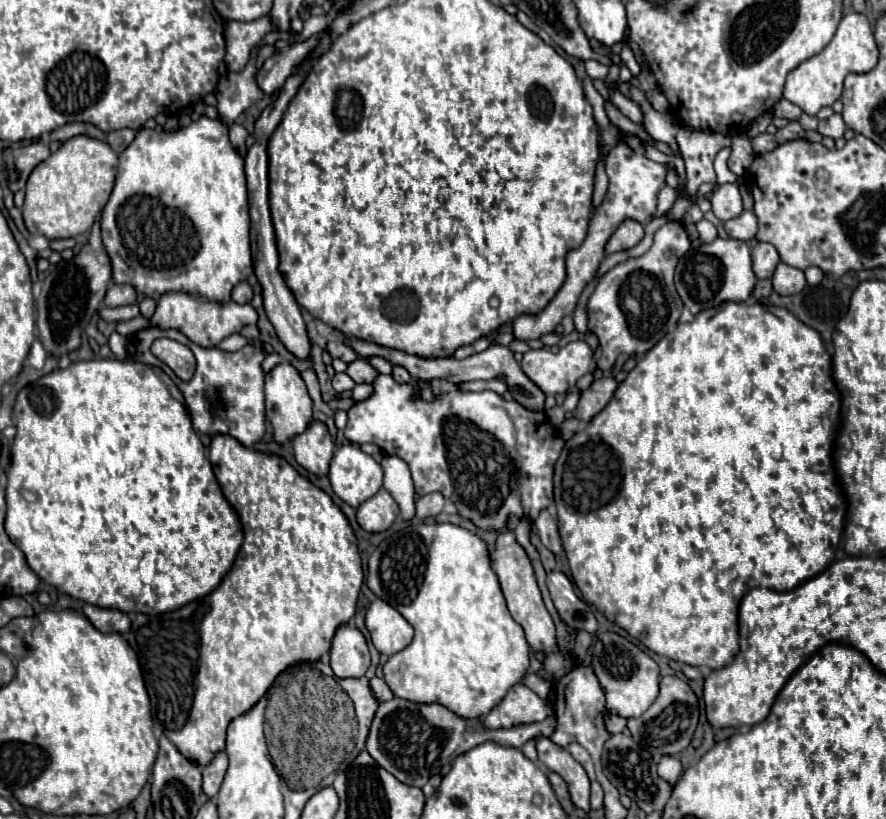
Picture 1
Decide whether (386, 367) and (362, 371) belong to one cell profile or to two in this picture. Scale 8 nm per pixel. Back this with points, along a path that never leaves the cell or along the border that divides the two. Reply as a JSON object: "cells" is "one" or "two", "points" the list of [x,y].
{"cells":"two","points":[[365,358],[379,373]]}

